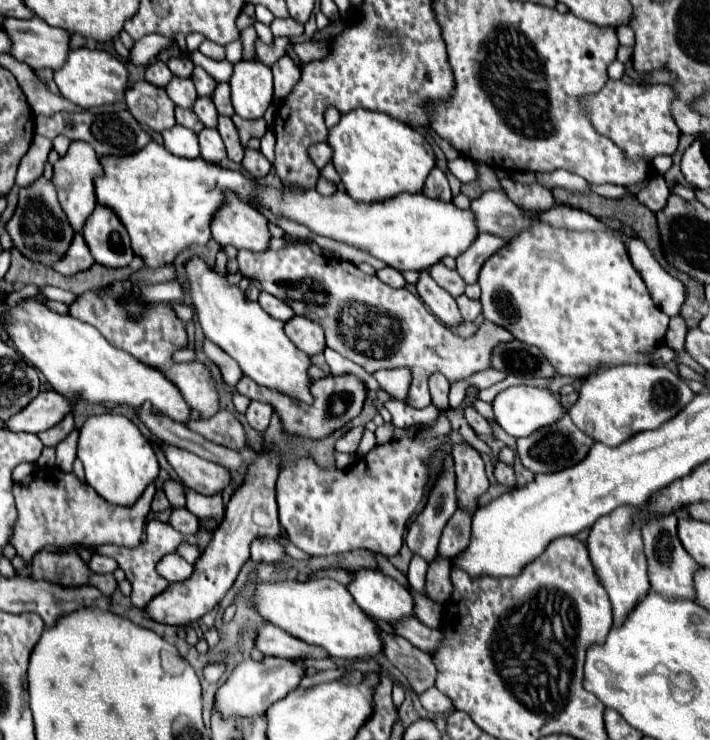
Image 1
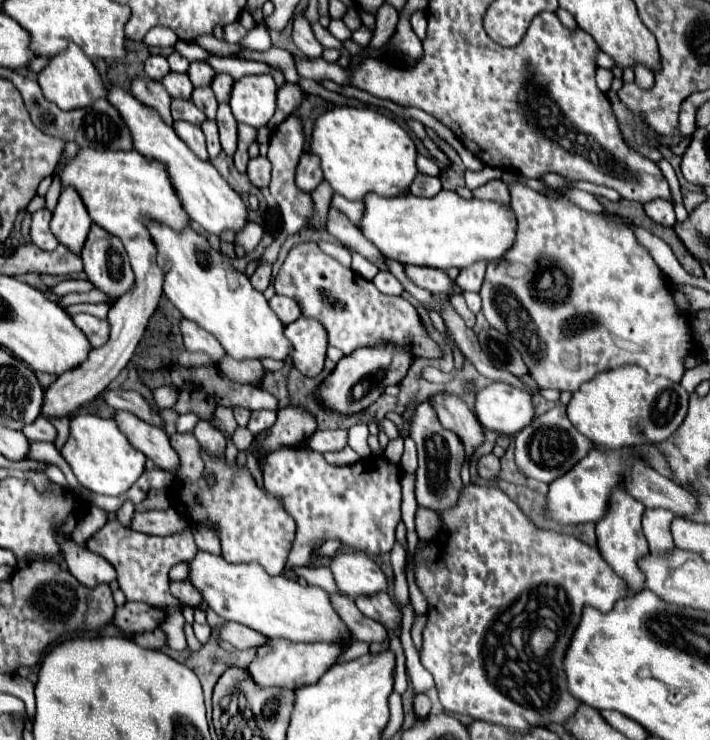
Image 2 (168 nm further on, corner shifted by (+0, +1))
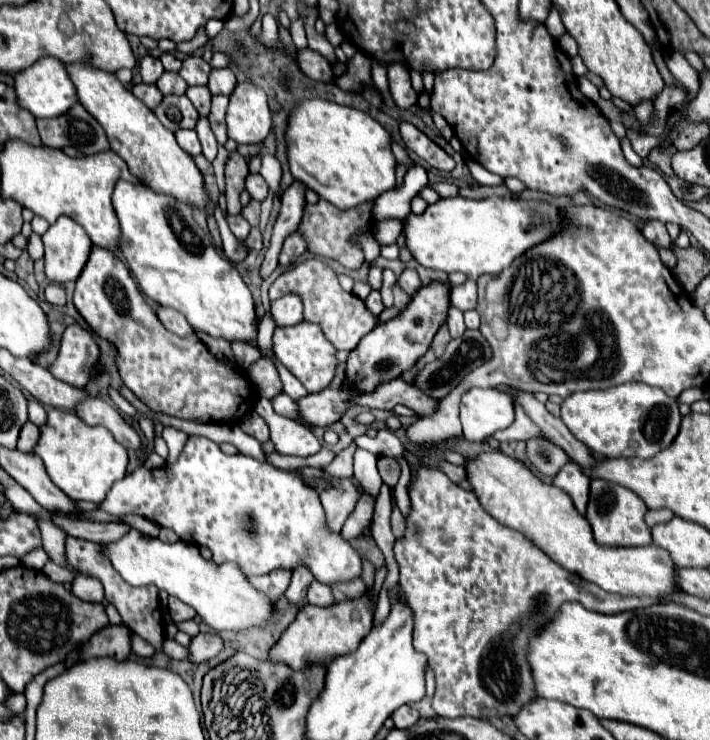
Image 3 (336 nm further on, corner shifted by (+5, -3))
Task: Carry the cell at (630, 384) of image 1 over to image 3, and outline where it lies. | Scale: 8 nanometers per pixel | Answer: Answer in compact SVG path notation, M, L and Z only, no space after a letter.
M625 383L605 391L581 391L563 399L561 421L569 431L601 457L651 459L673 443L681 415L677 401L645 383Z

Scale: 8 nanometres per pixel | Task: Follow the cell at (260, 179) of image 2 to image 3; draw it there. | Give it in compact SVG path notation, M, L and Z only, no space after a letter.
M257 173L257 175L249 175L247 177L247 191L251 193L251 197L255 199L255 201L263 201L267 195L269 195L269 187L267 187L267 183L265 183L265 179Z

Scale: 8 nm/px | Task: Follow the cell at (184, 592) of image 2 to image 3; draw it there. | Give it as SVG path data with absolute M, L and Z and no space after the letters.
M169 597L169 615L173 619L173 623L181 623L181 621L189 621L195 617L195 611L191 607L187 607L185 603L181 603L179 599Z

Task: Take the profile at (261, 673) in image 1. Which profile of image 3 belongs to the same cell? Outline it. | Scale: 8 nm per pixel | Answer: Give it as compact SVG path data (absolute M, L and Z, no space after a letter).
M365 593L365 599L347 599L345 603L333 603L333 607L313 607L305 605L299 609L297 619L287 627L277 645L271 649L271 661L287 663L293 669L303 669L305 665L325 661L329 663L337 655L353 653L361 639L373 627L375 605L371 603L371 595Z

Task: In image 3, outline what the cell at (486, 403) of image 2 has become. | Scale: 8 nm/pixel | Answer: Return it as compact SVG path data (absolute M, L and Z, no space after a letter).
M471 387L461 395L459 419L465 425L465 439L483 441L513 423L513 399L497 389Z

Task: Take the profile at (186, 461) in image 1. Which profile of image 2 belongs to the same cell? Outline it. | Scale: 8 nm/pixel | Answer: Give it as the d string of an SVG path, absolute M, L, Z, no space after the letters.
M116 411L114 419L118 421L122 433L126 433L128 441L148 459L152 459L160 469L164 471L180 469L180 457L174 451L168 435L160 427L154 427L126 411Z

